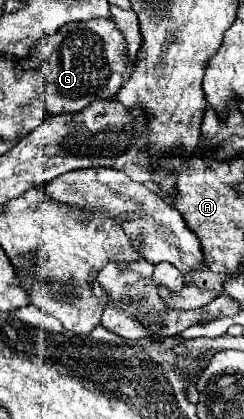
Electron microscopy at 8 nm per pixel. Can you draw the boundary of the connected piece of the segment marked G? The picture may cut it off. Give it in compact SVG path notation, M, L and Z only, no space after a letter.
M93 18L89 22L71 22L59 30L59 44L55 58L49 60L45 106L49 116L61 112L79 112L97 98L113 98L121 86L131 78L127 68L125 38L115 26L113 18Z

